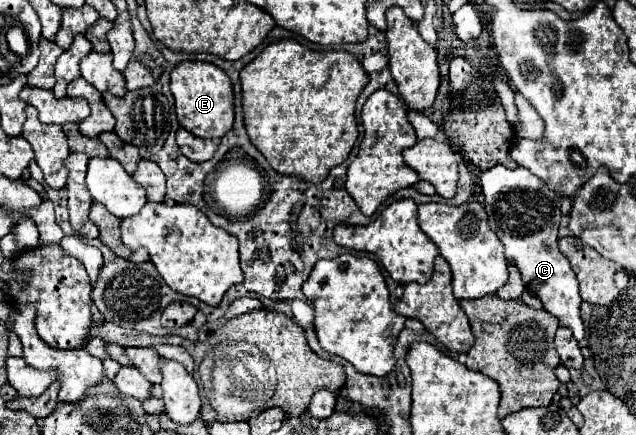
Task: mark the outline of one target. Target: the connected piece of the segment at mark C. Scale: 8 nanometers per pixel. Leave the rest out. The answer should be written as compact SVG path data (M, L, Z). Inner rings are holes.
M493 166L479 180L485 196L485 210L489 214L489 226L505 244L505 258L519 268L525 288L543 302L545 310L553 314L561 326L571 328L573 336L581 340L583 322L579 314L579 282L569 266L569 260L557 246L561 198L551 192L541 178L537 178L523 166L517 166L515 170Z

